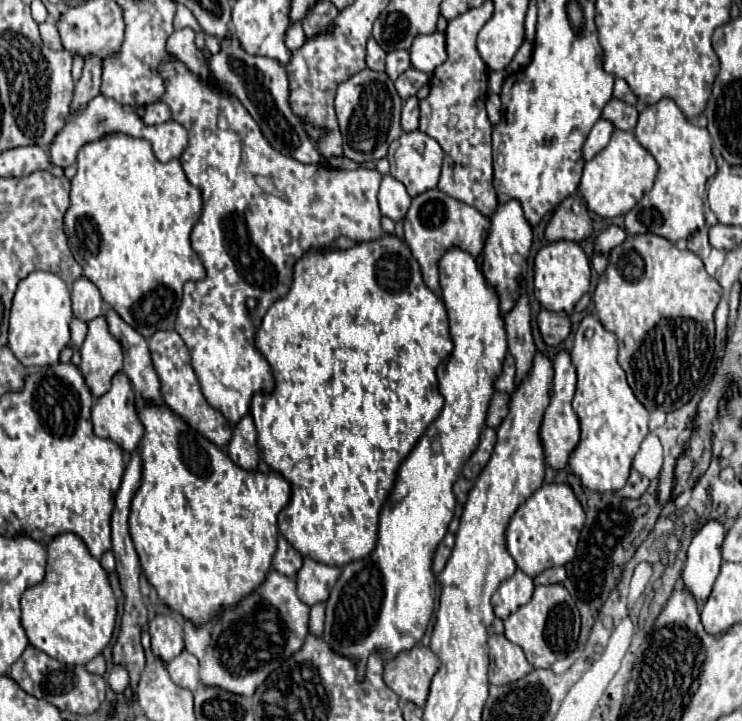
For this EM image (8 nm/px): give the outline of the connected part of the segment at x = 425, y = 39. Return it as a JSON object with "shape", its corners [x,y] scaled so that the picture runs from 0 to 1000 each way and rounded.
{"shape":[[[586,43],[581,49],[559,51],[554,62],[554,87],[559,96],[581,104],[586,93],[592,93],[602,82],[600,71],[600,49]]]}

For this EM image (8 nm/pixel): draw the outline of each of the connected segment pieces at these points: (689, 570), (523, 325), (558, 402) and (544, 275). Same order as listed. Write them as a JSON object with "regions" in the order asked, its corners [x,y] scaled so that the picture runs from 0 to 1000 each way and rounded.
{"regions":[[[[956,723],[945,731],[945,736],[934,745],[926,781],[920,789],[920,811],[937,828],[942,839],[947,839],[961,817],[961,809],[969,798],[972,781],[972,753],[977,745],[974,725]]],[[[702,406],[702,412],[697,415],[697,423],[681,440],[683,476],[686,476],[689,492],[694,495],[694,506],[697,506],[697,520],[694,520],[697,534],[702,534],[702,528],[710,523],[716,512],[716,501],[721,495],[721,476],[716,467],[713,445],[716,445],[713,415],[708,406]]],[[[756,484],[745,498],[745,534],[740,542],[743,559],[735,567],[735,578],[732,578],[732,589],[729,589],[729,609],[732,609],[735,628],[737,628],[737,642],[745,650],[759,650],[764,645],[767,631],[772,628],[775,617],[780,614],[780,581],[775,578],[775,570],[770,564],[770,556],[775,548],[775,534],[778,534],[778,523],[775,523],[770,490],[764,484]]],[[[751,334],[735,340],[721,356],[721,412],[737,431],[772,434],[778,417],[794,401],[794,359],[772,334]]]]}

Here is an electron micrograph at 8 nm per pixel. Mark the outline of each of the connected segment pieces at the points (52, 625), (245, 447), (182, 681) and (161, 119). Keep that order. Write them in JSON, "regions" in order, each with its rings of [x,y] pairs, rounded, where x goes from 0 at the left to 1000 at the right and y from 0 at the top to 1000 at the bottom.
{"regions":[[[[85,739],[74,745],[63,756],[63,795],[61,803],[44,814],[39,814],[28,825],[28,864],[34,870],[34,878],[39,883],[39,892],[66,911],[74,911],[77,917],[93,920],[93,922],[115,922],[128,908],[133,908],[150,889],[152,872],[155,872],[155,856],[158,856],[158,834],[152,828],[147,800],[142,789],[136,786],[133,775],[123,773],[117,756],[112,756],[112,748],[101,739]]],[[[333,573],[314,595],[314,606],[306,617],[306,631],[317,645],[338,653],[346,650],[349,626],[346,626],[346,598],[341,589],[341,578]]],[[[244,903],[244,908],[239,908],[233,917],[225,920],[225,931],[233,942],[236,950],[241,953],[249,953],[249,956],[257,956],[263,958],[268,953],[268,922],[265,922],[265,914],[255,906],[255,903]]],[[[218,140],[198,146],[193,166],[195,173],[214,173],[232,165],[228,148]]]]}

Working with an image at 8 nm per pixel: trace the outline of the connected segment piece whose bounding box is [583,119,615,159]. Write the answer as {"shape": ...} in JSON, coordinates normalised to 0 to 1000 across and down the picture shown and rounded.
{"shape":[[[807,165],[807,168],[799,173],[799,179],[796,179],[796,184],[794,184],[794,190],[791,190],[788,201],[786,201],[786,215],[788,215],[788,221],[799,221],[799,218],[821,198],[826,182],[829,182],[829,173],[826,173],[823,168]]]}

